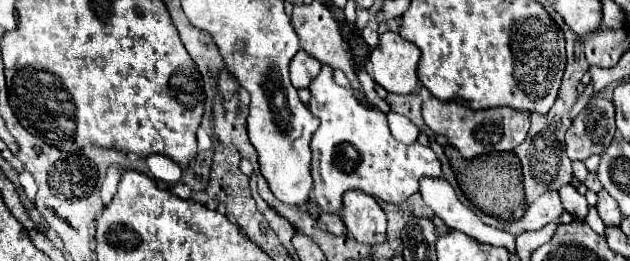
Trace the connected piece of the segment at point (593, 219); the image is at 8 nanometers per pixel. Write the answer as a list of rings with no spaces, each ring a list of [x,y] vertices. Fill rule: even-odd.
[[[593,206],[593,208],[589,208],[589,214],[587,214],[587,218],[585,218],[585,222],[597,232],[597,234],[603,234],[603,230],[605,230],[605,224],[603,224],[603,220],[601,220],[601,216],[597,214],[597,208]]]

